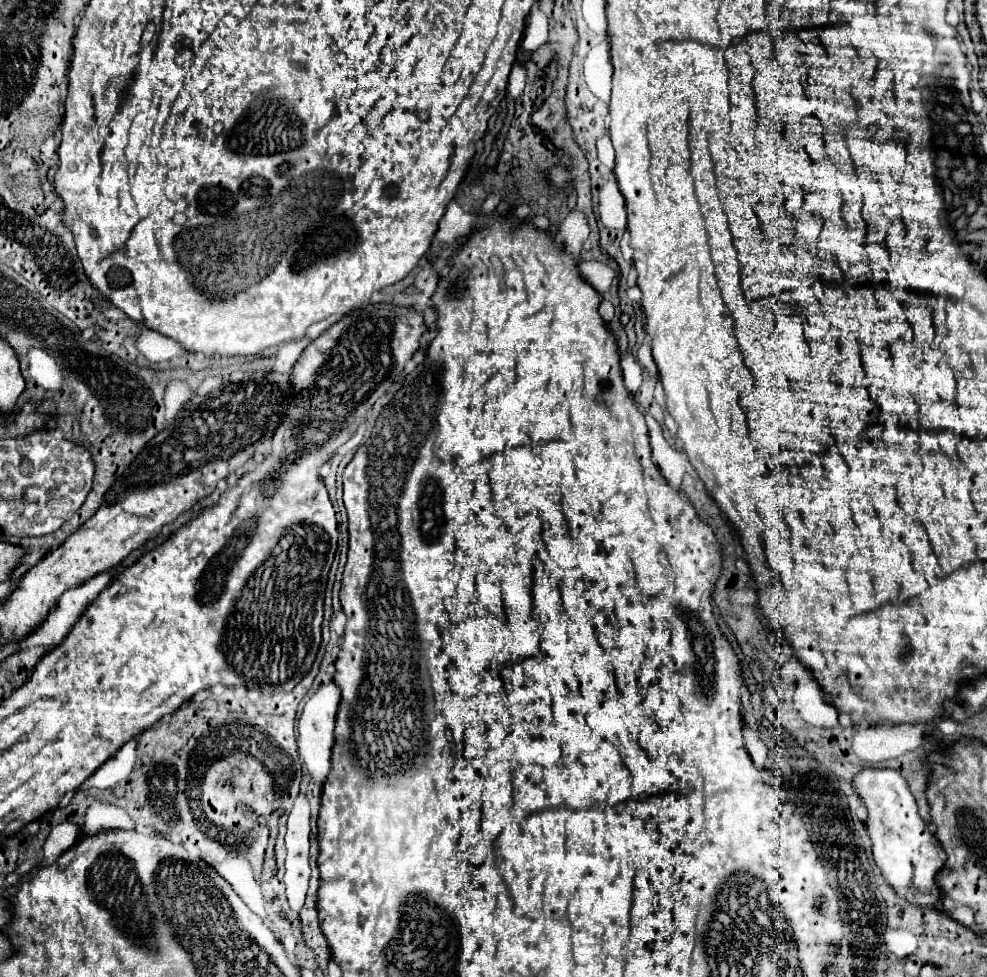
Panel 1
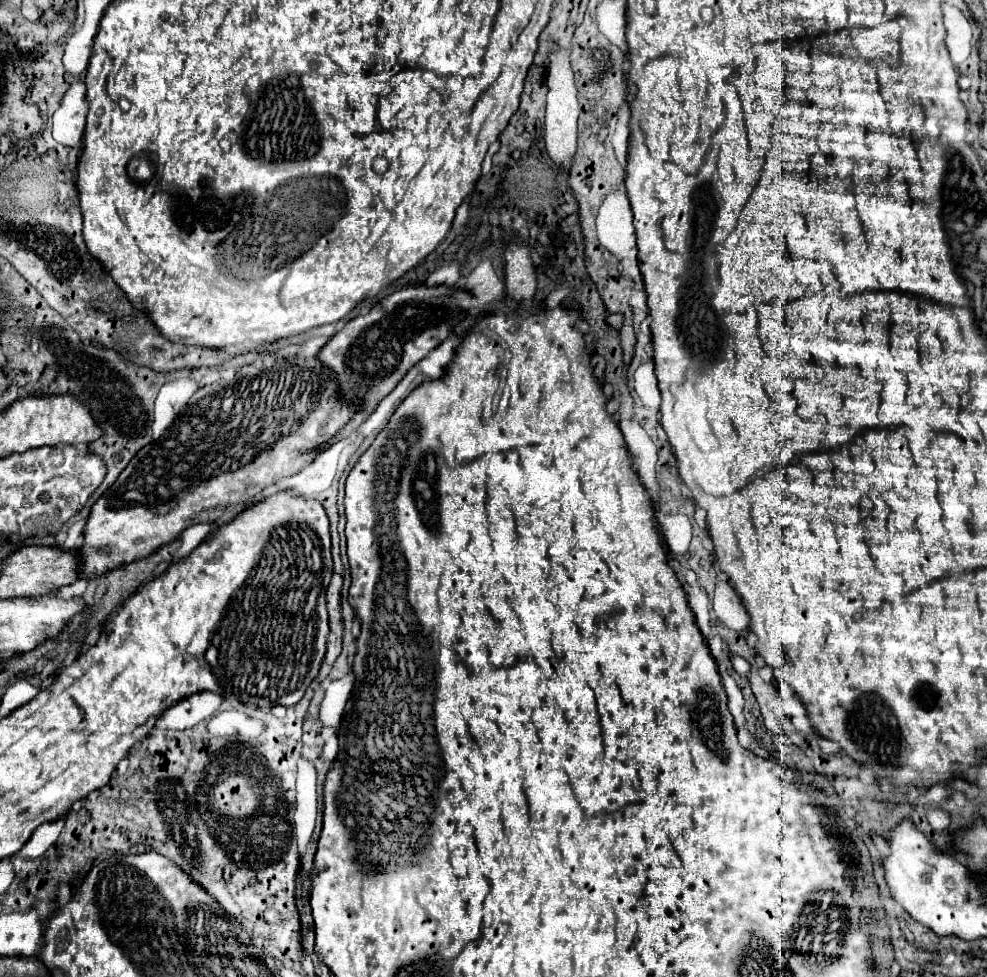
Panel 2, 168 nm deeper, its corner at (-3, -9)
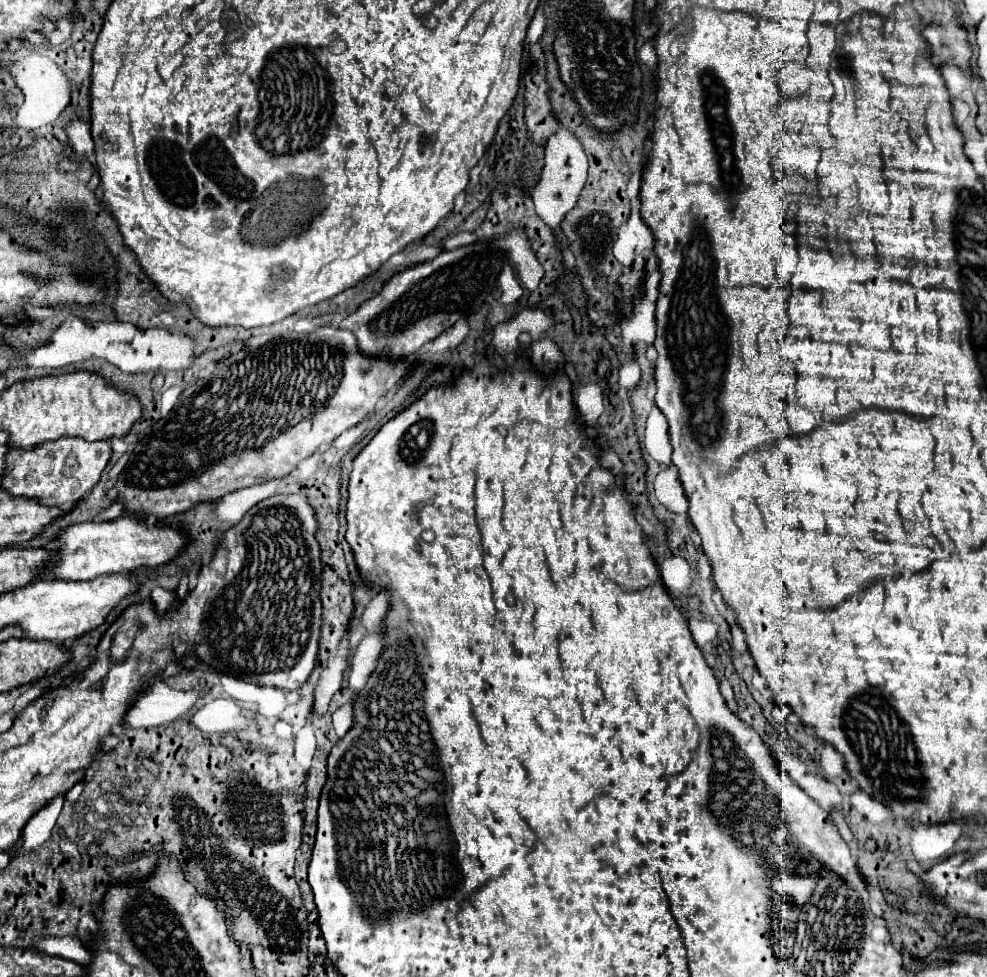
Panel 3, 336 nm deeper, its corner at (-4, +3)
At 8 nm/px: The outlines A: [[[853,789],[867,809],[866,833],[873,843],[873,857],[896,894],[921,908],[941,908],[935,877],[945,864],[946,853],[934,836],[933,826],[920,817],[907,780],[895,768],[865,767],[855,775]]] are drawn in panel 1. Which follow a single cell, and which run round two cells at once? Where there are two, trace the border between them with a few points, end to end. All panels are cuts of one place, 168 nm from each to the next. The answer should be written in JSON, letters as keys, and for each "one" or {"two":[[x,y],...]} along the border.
{"A":"one"}

